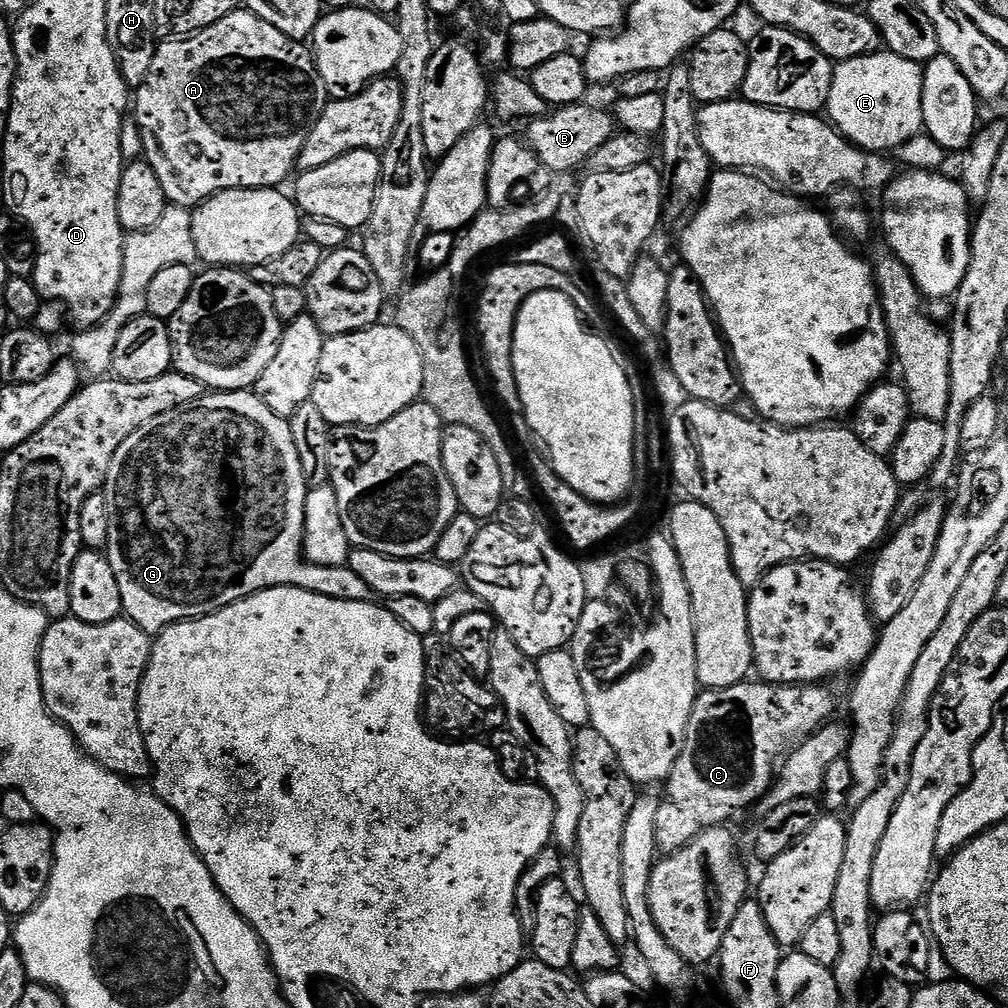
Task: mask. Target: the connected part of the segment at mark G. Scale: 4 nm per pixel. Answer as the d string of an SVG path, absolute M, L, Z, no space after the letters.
M216 390L201 396L193 404L170 410L146 422L146 426L134 430L134 434L130 434L130 438L126 438L122 446L118 446L118 454L114 454L114 462L110 462L110 470L106 474L106 482L102 489L106 506L110 510L110 538L106 555L114 570L114 578L118 578L118 590L122 590L123 615L144 632L159 634L171 624L181 624L184 620L196 620L199 616L208 616L267 588L301 588L335 600L371 601L374 593L362 578L358 578L358 574L344 568L318 566L304 559L304 519L308 490L302 462L298 458L298 446L294 446L291 423L285 417L274 414L274 410L270 410L270 406L266 406L266 402L262 402L255 391Z

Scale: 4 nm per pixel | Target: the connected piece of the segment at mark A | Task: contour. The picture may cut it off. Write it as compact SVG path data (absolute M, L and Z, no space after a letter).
M237 10L226 18L214 22L214 26L196 33L195 36L168 38L157 43L154 62L150 62L150 74L146 74L146 78L134 92L134 112L136 108L134 121L141 132L143 159L147 160L150 166L154 166L154 174L158 174L162 194L166 194L169 204L177 204L180 208L192 210L203 204L205 200L209 200L211 196L217 196L226 190L280 186L288 175L291 177L297 171L296 160L300 156L302 146L329 99L328 87L307 43L290 39L286 34L282 34L282 30L270 26L270 22L258 18L250 11Z

